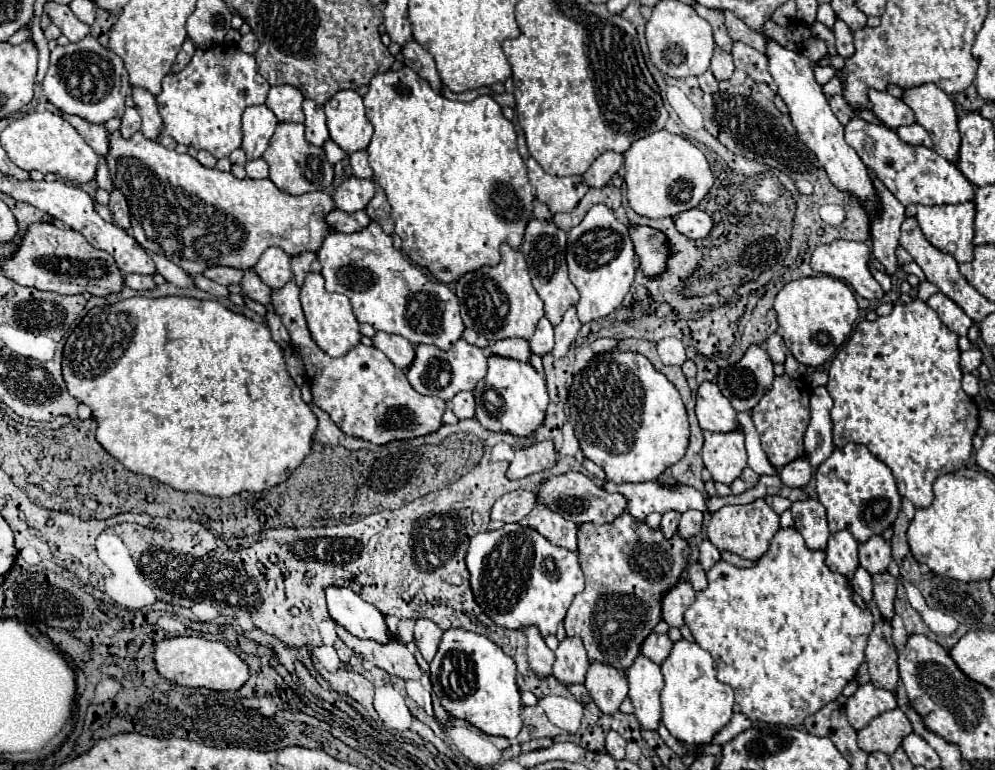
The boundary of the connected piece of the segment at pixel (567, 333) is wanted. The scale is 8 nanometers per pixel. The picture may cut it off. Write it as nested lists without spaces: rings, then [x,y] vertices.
[[[576,307],[568,309],[560,325],[556,327],[556,345],[552,349],[554,357],[564,357],[568,353],[568,347],[574,343],[576,335],[580,331],[580,321],[576,317]]]

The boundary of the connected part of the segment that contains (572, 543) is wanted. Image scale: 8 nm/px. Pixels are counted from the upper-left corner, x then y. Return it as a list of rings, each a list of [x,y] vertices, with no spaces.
[[[536,505],[520,523],[536,529],[552,545],[564,547],[568,551],[576,551],[578,527],[576,527],[576,523],[566,521],[560,513],[554,513],[554,511],[546,509],[544,505]]]

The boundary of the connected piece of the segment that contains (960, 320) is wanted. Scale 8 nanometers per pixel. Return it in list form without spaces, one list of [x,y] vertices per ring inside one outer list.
[[[942,293],[932,295],[926,301],[926,305],[932,307],[938,313],[938,317],[942,319],[942,323],[950,331],[954,331],[956,335],[966,335],[968,333],[968,327],[972,325],[972,319],[954,301],[950,301],[946,295],[942,295]]]

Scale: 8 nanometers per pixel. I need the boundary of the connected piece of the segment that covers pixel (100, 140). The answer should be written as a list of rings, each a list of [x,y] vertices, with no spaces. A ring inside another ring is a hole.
[[[62,115],[62,117],[82,135],[82,139],[96,151],[98,157],[106,157],[106,153],[110,151],[110,143],[108,143],[108,133],[104,125],[94,125],[94,123],[82,121],[80,117],[70,117],[70,115]]]

